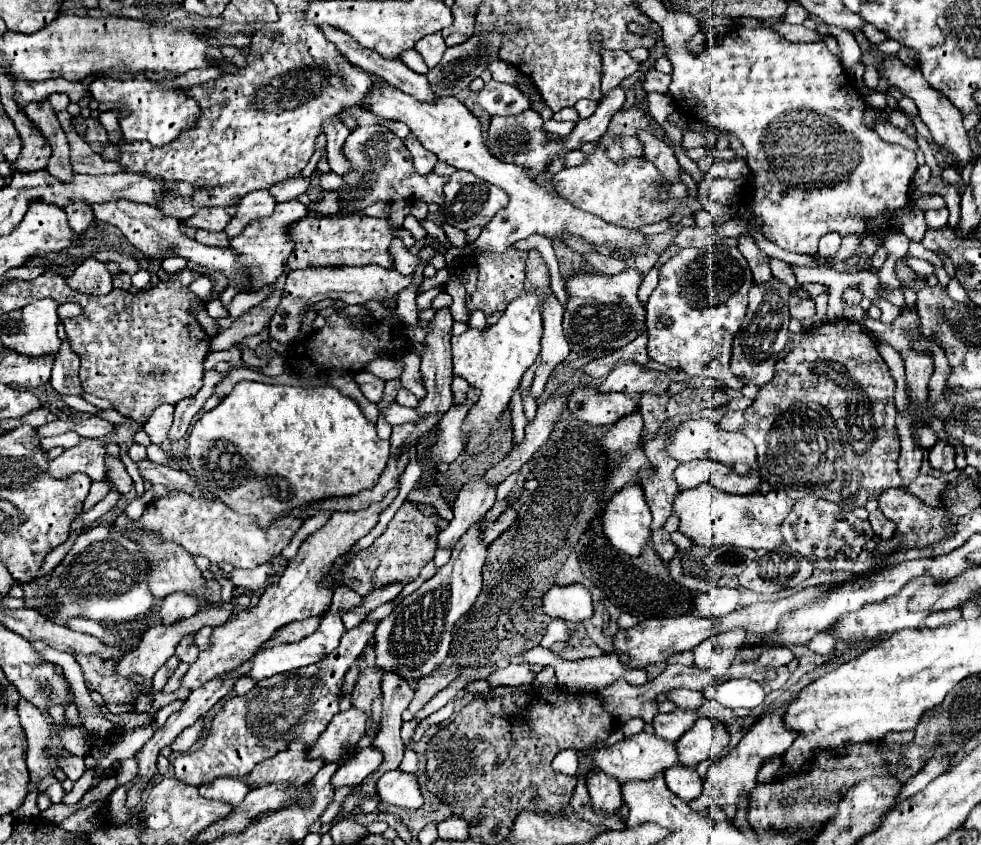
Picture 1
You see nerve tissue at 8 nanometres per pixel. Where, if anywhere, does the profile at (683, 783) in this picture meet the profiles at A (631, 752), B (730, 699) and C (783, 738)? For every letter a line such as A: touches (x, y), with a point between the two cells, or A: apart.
A: touches (671, 766)
B: apart
C: touches (699, 794)

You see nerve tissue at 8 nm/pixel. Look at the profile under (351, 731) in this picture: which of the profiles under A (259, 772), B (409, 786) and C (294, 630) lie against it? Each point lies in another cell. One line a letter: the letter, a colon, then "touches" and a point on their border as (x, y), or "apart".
A: touches (315, 757)
B: apart
C: apart

